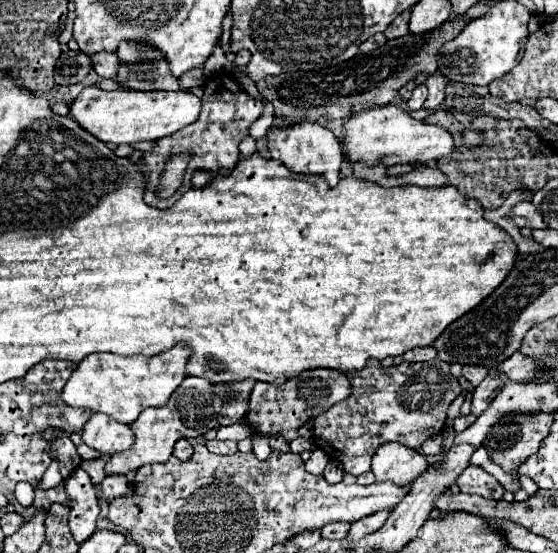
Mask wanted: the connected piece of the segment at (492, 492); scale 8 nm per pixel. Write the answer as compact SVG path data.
M469 465L457 479L457 485L461 493L475 493L487 499L501 499L503 497L503 487L501 483L489 475L483 467Z

